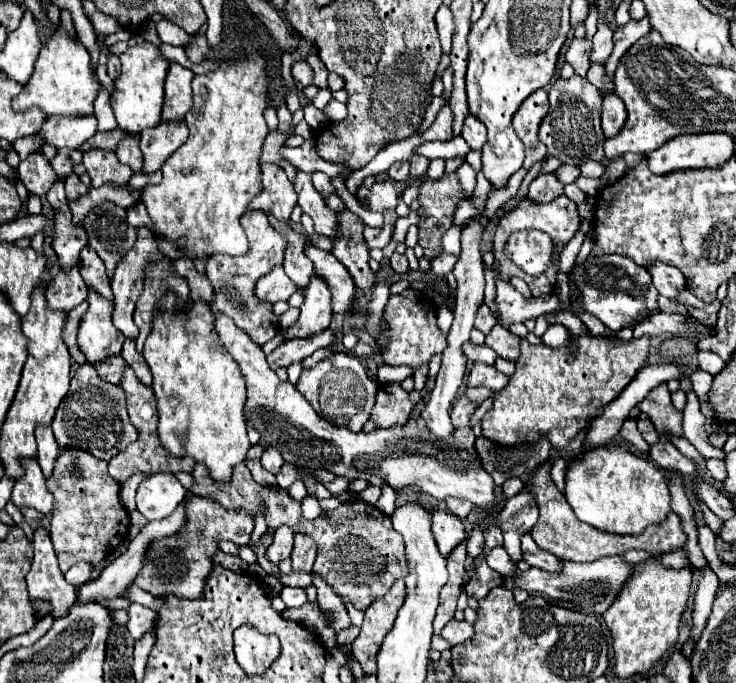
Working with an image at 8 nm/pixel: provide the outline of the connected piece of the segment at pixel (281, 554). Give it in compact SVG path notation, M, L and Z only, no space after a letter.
M280 526L274 532L274 542L268 548L268 560L278 564L282 558L288 558L292 552L292 542L294 542L294 532L290 530L290 526Z

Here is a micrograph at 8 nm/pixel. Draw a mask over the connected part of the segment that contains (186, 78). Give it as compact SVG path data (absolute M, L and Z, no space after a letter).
M172 62L166 78L166 98L162 108L162 122L184 120L184 114L192 106L192 82L194 74L184 66Z

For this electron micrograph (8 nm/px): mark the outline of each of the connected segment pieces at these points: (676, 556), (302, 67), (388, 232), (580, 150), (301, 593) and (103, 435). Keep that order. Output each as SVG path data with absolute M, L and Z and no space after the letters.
M676 550L676 552L668 552L662 556L662 562L666 566L672 566L672 568L682 568L682 566L690 566L690 562L686 562L686 554L682 554L682 550Z
M296 62L292 66L292 76L296 80L300 80L304 86L310 86L310 82L312 82L312 68L310 68L310 64L308 62Z
M386 210L384 212L384 224L380 228L370 228L366 226L364 230L364 238L366 238L366 244L368 248L384 248L390 240L392 240L392 232L394 232L394 226L396 226L396 212L394 210Z
M572 76L570 80L556 78L548 90L550 94L550 110L540 126L540 140L546 144L548 154L556 156L560 162L570 162L580 166L588 160L602 162L602 142L606 136L600 128L600 106L602 94L600 90L590 84L586 78Z
M284 586L279 593L279 596L286 602L288 608L300 608L302 604L308 602L308 598L306 598L306 590L302 588Z
M84 364L76 370L70 392L60 402L56 416L52 420L52 432L58 442L58 448L78 448L86 450L92 456L110 462L116 454L124 452L128 444L132 444L138 436L134 426L128 420L126 412L126 396L120 386L102 382L92 364Z

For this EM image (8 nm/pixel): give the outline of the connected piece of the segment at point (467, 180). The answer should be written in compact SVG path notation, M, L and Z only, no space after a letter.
M462 164L458 170L456 170L458 178L460 178L460 186L466 190L466 192L472 192L474 186L476 186L476 170L470 168L470 164Z

